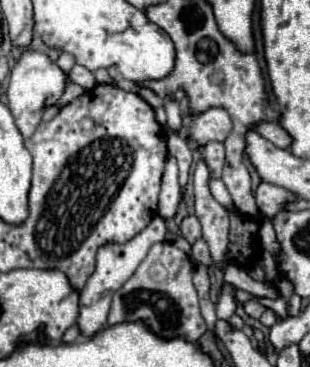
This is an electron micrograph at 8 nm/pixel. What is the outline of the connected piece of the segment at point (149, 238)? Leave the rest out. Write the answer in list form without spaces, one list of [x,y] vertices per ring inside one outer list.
[[[154,216],[152,222],[140,232],[136,234],[132,240],[128,240],[126,244],[104,244],[98,254],[96,254],[96,270],[94,274],[88,278],[84,290],[80,292],[80,310],[78,310],[78,318],[76,324],[80,328],[80,334],[86,338],[96,336],[104,326],[106,326],[106,318],[110,312],[110,302],[112,302],[112,294],[122,288],[122,284],[134,274],[134,270],[138,268],[138,264],[146,258],[146,252],[150,250],[152,244],[162,242],[166,238],[166,222],[160,216]]]

